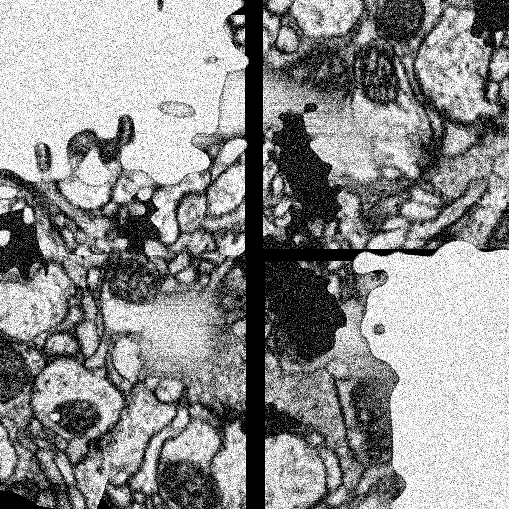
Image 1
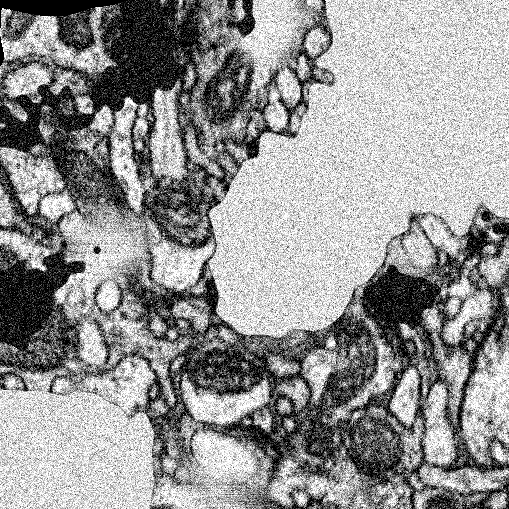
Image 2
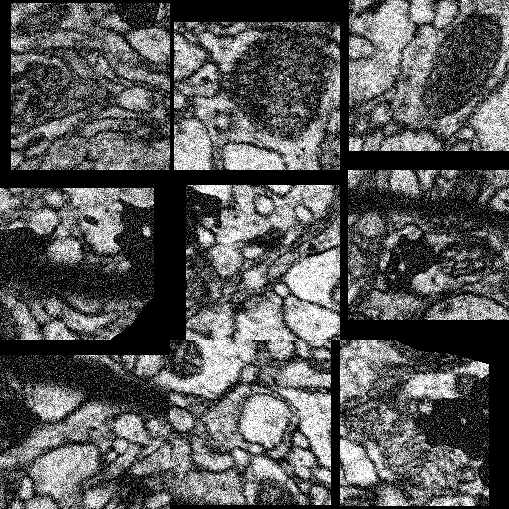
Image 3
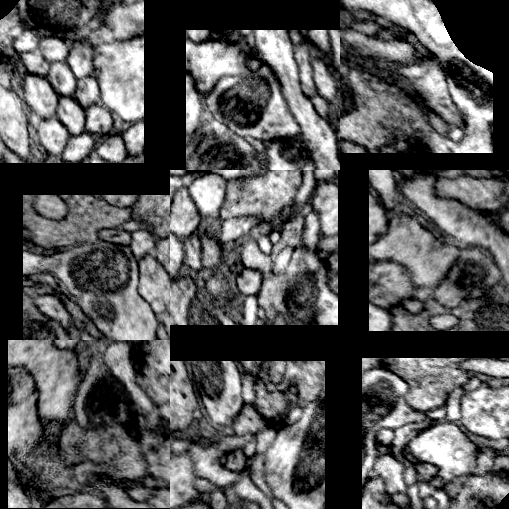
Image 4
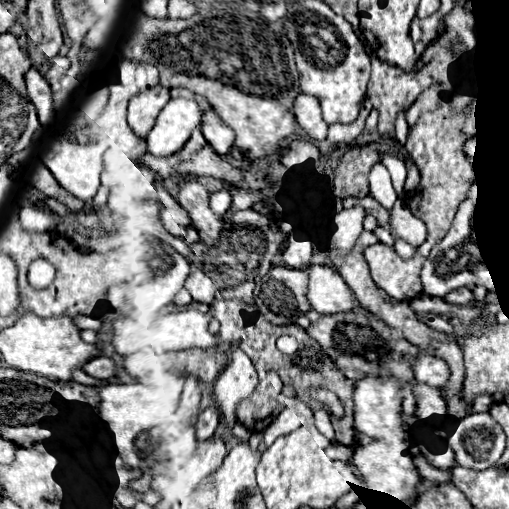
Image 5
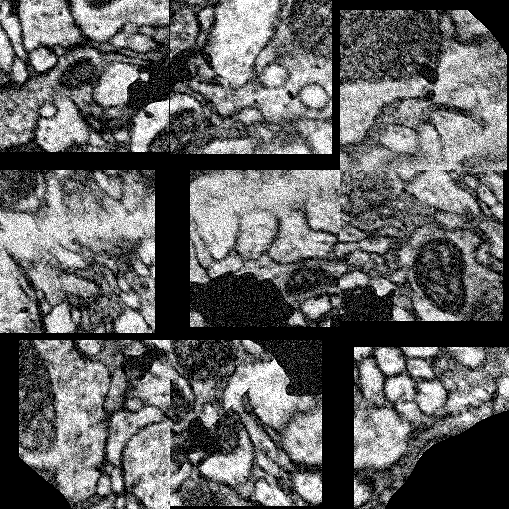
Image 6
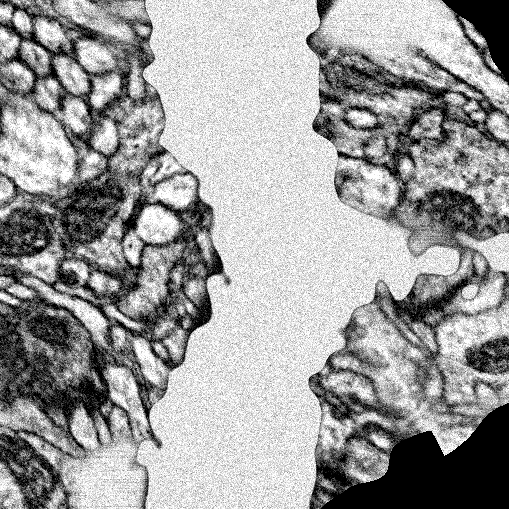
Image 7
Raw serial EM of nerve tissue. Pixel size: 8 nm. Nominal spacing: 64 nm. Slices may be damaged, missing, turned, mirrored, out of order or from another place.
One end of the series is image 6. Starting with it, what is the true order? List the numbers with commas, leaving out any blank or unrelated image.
6, 2, 1, 3, 5, 7, 4

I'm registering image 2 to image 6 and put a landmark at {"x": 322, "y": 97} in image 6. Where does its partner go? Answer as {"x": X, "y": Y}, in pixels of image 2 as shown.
{"x": 103, "y": 288}

